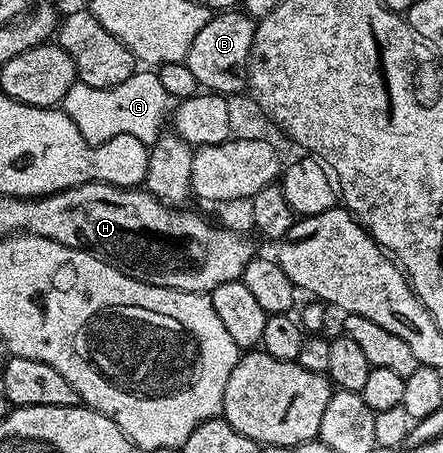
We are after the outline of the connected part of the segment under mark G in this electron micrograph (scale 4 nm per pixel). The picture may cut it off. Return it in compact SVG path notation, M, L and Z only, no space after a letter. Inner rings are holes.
M138 71L130 75L126 83L118 83L113 89L74 84L66 91L62 108L91 145L106 143L114 139L114 135L134 135L134 139L142 139L142 143L150 147L162 132L160 124L164 121L164 112L169 112L168 104L170 98L162 91L159 72Z

